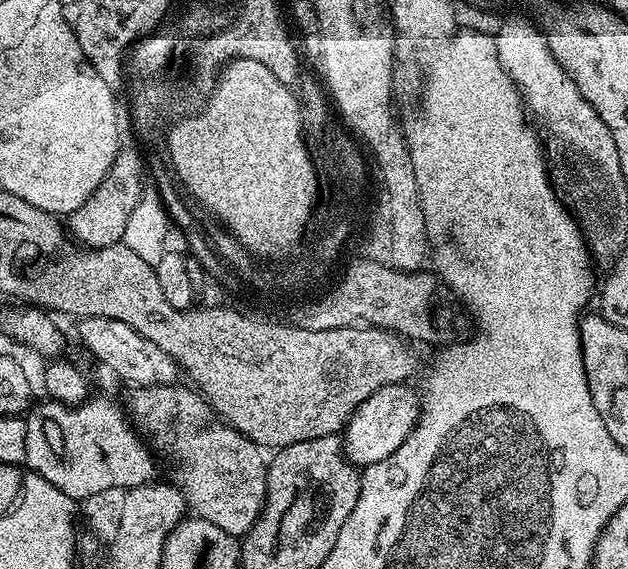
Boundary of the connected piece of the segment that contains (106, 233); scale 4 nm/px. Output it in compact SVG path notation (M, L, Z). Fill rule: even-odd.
M120 148L119 153L113 159L113 167L109 167L109 171L103 182L97 187L97 191L93 191L93 195L89 195L89 199L85 199L85 203L81 203L81 207L77 207L77 211L66 214L66 232L80 246L100 249L122 242L125 227L128 226L129 215L132 214L145 190L145 184L143 184L143 177L145 181L145 157L138 148L136 149Z

